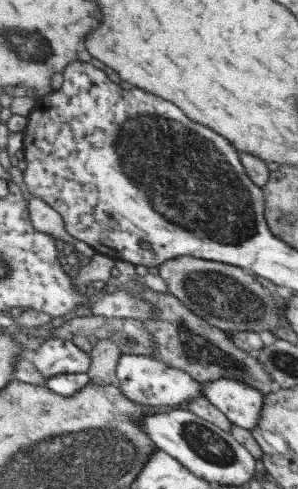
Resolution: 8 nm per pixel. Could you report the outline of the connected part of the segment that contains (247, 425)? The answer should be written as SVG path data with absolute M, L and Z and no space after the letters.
M230 378L200 383L202 396L206 397L231 424L251 431L258 424L262 410L263 395L240 382Z

